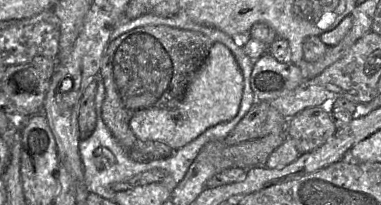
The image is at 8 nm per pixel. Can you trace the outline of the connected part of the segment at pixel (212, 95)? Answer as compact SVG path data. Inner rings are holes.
M215 42L210 48L207 59L194 75L182 103L175 110L156 110L146 115L148 119L146 116L140 117L140 137L164 140L167 145L177 150L197 138L208 128L232 120L239 111L242 92L243 77L233 54L225 45Z

